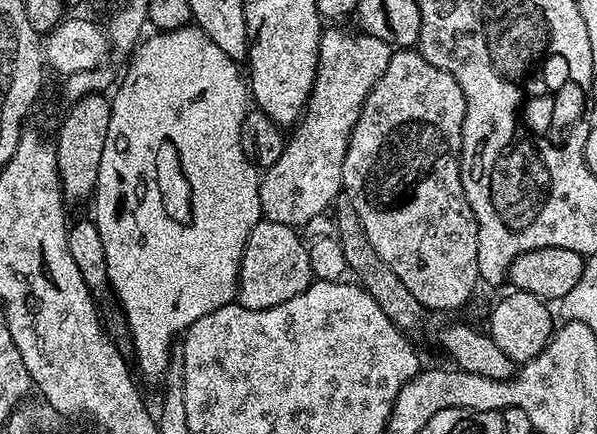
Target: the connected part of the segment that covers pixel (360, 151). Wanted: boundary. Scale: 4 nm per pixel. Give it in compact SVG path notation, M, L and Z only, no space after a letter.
M417 50L395 51L390 57L388 68L384 70L384 74L380 74L376 86L372 86L372 90L360 110L360 116L356 118L356 124L350 132L348 150L344 154L342 192L345 199L352 202L356 214L360 218L360 226L364 230L372 250L376 250L376 254L380 254L380 258L384 258L384 262L388 262L388 270L392 270L392 274L396 274L396 278L400 278L400 282L404 282L404 286L408 286L408 294L412 294L412 298L416 298L416 302L420 302L423 309L426 310L435 308L436 311L442 312L445 308L458 308L469 300L470 295L474 292L474 287L480 284L478 223L472 214L472 206L464 194L462 175L458 165L458 158L462 155L462 126L465 113L464 94L460 90L456 78L452 78L452 74L448 74L440 66L432 66L432 62L425 60L422 53Z

